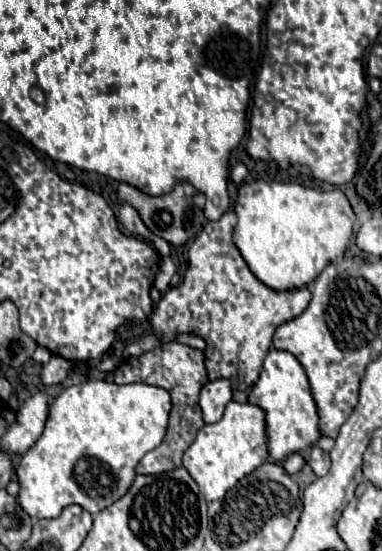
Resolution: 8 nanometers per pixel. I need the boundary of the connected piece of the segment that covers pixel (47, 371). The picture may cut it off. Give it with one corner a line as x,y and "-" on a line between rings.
53,355
53,357
51,357
51,361
49,361
49,363
45,363
45,365
43,365
43,369
41,369
41,373
39,373
41,383
43,383
45,387
61,383
61,381
67,377
67,373
69,373
71,365
73,365
71,361
63,359
63,357

